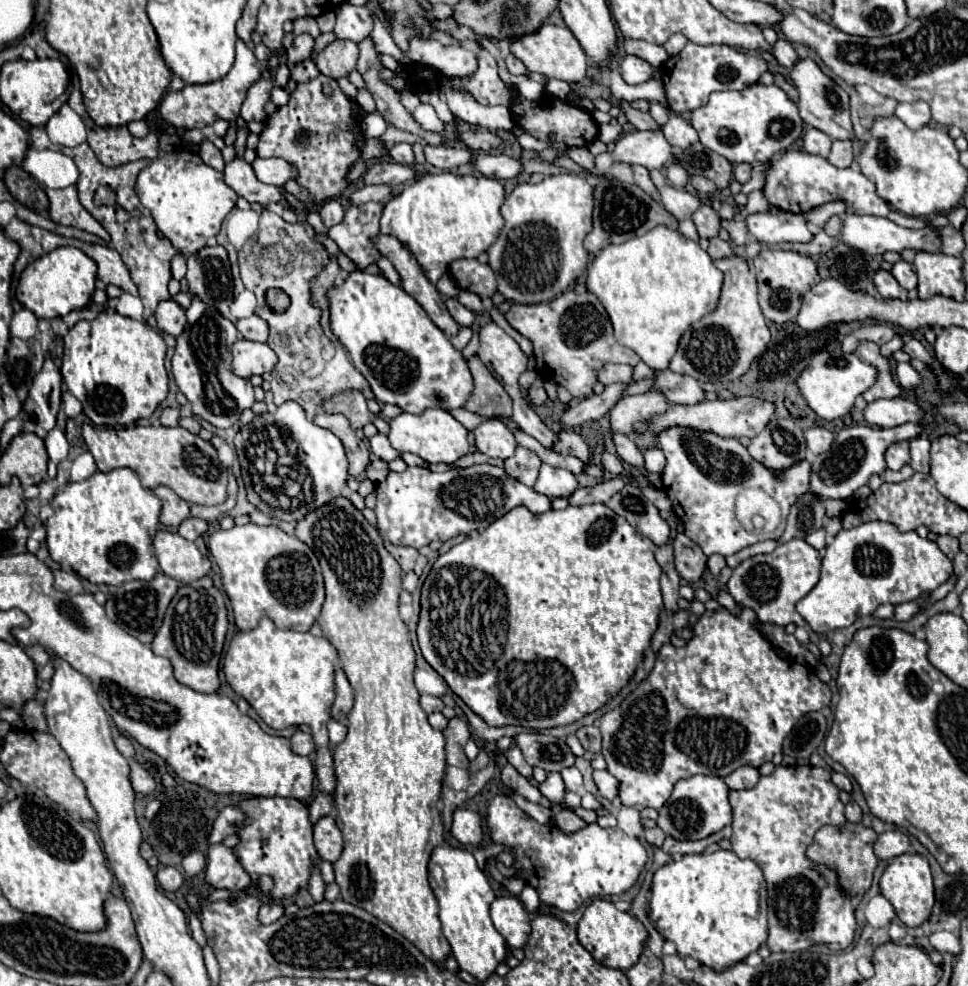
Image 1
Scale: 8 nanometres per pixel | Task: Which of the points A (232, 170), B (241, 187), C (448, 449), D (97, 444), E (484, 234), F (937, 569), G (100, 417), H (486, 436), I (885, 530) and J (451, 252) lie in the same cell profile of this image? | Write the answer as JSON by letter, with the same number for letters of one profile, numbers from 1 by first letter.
{"A":1,"B":1,"C":2,"D":3,"E":4,"F":5,"G":6,"H":7,"I":5,"J":4}

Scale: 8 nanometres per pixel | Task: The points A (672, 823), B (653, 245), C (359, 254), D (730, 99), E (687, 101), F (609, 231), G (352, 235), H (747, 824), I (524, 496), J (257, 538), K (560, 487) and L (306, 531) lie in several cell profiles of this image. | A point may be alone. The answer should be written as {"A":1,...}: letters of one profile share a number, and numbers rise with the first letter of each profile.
{"A":1,"B":2,"C":3,"D":4,"E":5,"F":6,"G":3,"H":7,"I":8,"J":9,"K":10,"L":11}

